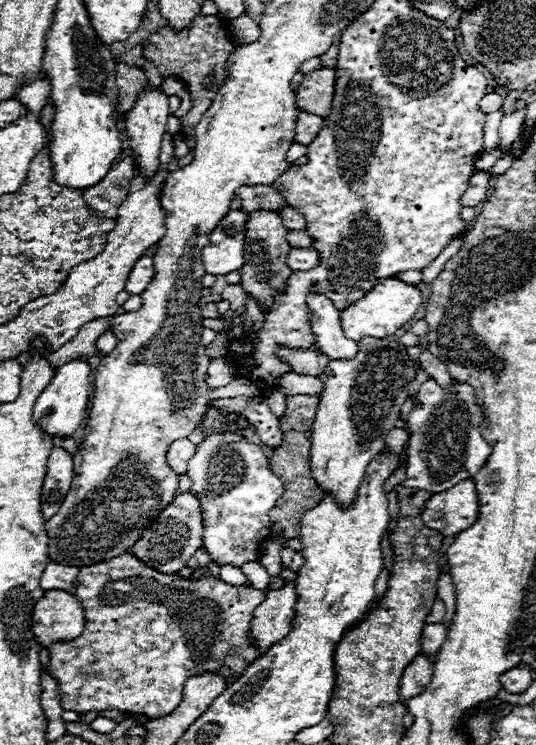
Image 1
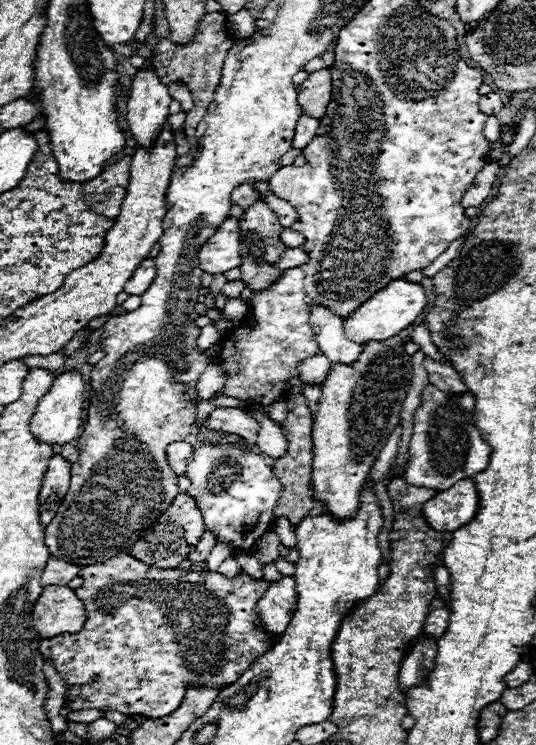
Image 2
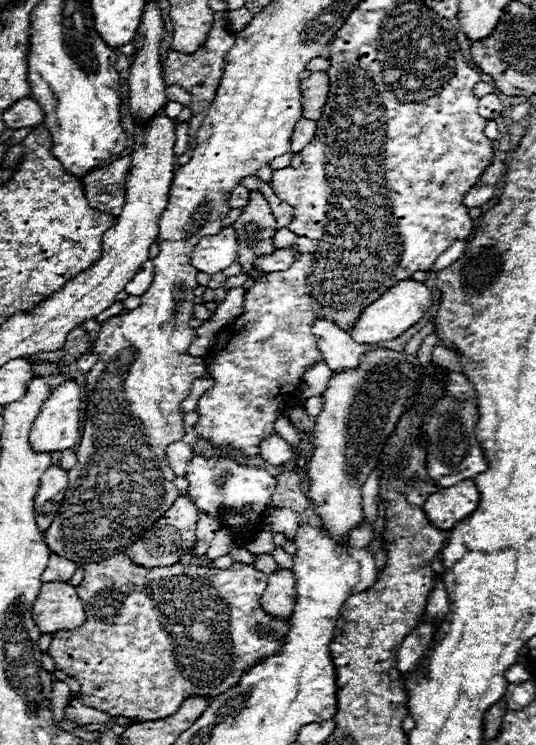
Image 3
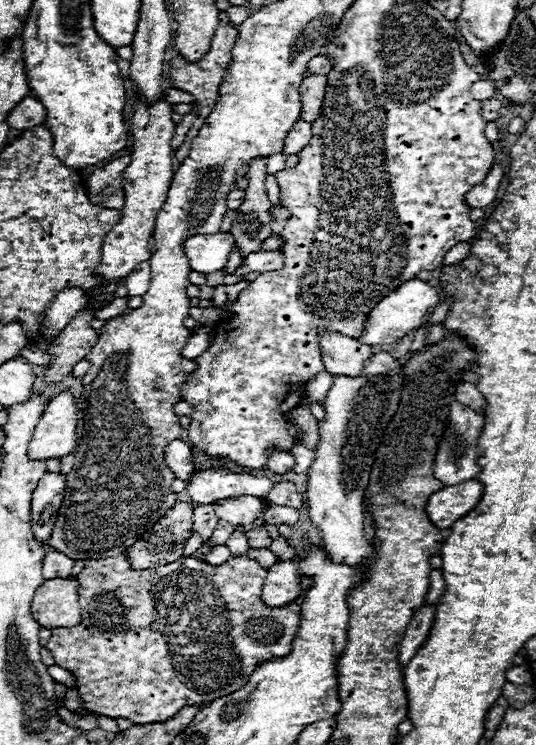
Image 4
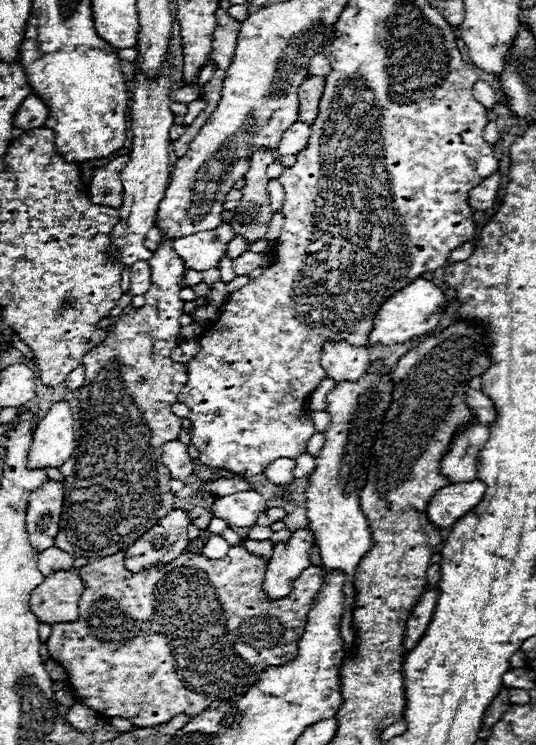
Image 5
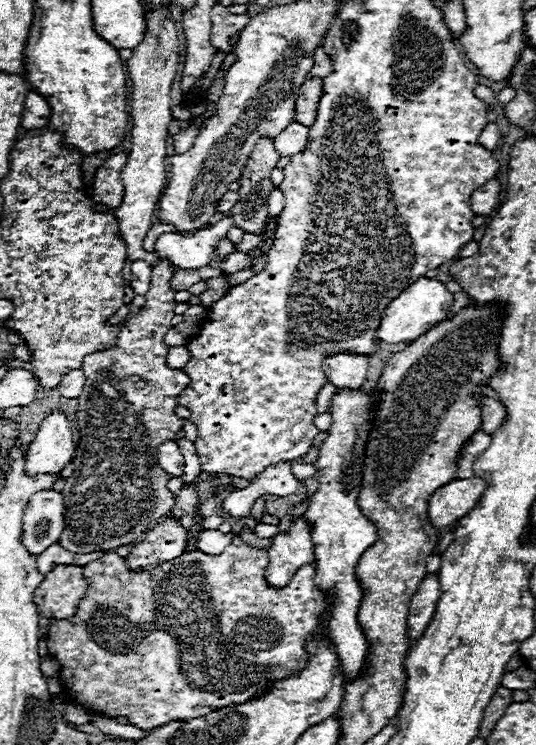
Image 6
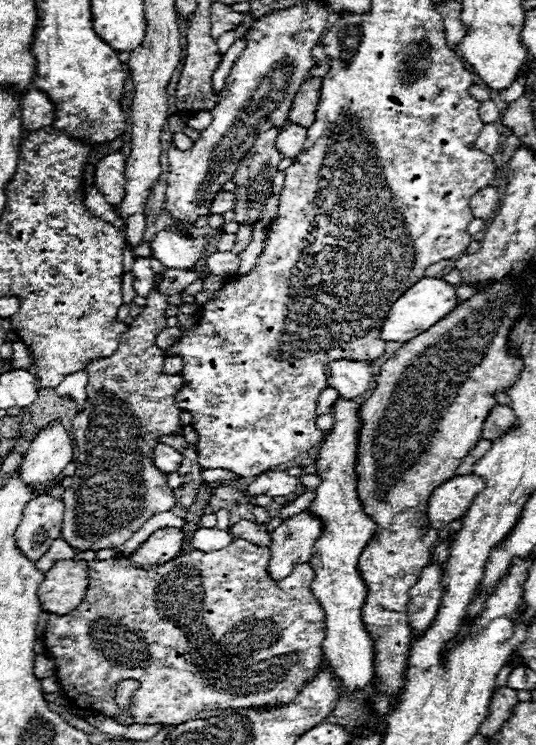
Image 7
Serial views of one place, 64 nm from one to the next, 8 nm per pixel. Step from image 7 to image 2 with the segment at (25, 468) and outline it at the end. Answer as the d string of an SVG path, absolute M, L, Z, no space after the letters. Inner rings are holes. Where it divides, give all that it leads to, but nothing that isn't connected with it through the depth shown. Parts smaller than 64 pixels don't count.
M66 370L64 374L56 376L50 390L38 400L36 412L32 416L32 434L46 444L66 444L74 442L80 436L82 428L82 414L84 414L84 400L86 400L86 382L80 370Z

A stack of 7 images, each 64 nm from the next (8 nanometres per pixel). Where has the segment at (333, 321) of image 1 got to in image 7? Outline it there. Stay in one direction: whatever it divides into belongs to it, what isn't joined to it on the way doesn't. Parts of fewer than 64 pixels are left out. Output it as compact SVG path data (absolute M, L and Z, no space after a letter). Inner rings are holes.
M334 360L326 366L328 384L344 398L358 398L372 382L370 366L356 360Z

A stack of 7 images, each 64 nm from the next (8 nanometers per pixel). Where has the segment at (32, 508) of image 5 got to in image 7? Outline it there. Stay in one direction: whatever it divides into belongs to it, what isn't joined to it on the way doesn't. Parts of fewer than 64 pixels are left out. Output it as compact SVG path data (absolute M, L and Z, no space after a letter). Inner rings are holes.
M50 494L34 496L26 508L22 522L16 528L16 544L28 556L28 560L38 560L50 548L52 540L60 538L64 516L64 502L52 498Z

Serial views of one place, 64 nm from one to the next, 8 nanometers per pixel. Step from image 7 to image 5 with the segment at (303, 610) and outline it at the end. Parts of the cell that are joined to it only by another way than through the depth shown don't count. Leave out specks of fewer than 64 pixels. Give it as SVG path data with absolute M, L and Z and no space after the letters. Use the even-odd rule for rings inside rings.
M234 546L228 550L228 556L222 560L208 560L202 554L194 554L194 552L184 552L182 556L178 556L176 562L168 562L168 564L160 564L160 566L152 566L150 570L142 570L138 574L130 572L124 566L124 554L116 552L116 556L106 556L100 560L90 560L86 566L82 566L80 570L80 578L84 580L86 588L80 596L80 618L76 622L70 624L56 624L52 626L52 634L46 642L48 652L52 656L54 662L58 662L66 672L68 672L68 680L70 686L74 688L76 696L80 698L78 702L96 710L98 714L106 716L106 718L128 718L136 728L148 728L148 726L156 726L156 724L164 724L168 720L172 720L174 716L188 712L188 716L196 716L200 714L204 708L208 708L214 700L226 700L228 696L246 692L254 682L256 676L266 668L266 666L280 666L286 664L290 660L294 660L298 648L298 640L300 634L306 626L306 614L310 610L312 598L316 596L316 592L322 586L322 570L318 566L308 566L302 570L302 576L296 578L294 582L294 592L292 596L272 602L264 596L262 584L264 584L264 576L266 576L266 562L258 556L252 556L244 546Z

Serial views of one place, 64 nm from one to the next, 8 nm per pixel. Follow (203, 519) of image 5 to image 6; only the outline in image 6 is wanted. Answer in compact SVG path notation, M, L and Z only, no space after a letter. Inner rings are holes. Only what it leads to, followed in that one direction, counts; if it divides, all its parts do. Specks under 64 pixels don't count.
M182 488L176 494L176 506L182 508L192 518L196 518L196 514L198 514L198 506L196 504L198 504L198 496L196 496L194 488Z

